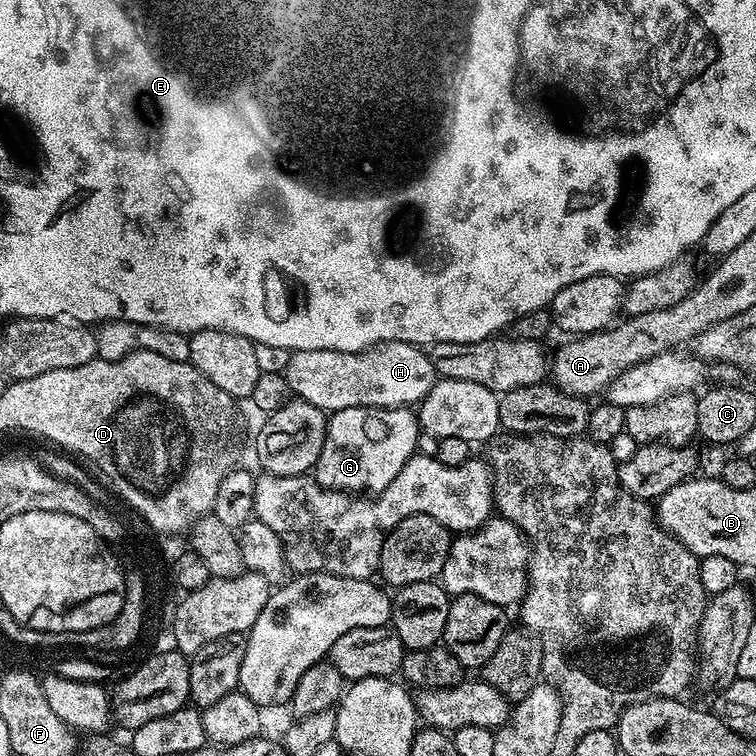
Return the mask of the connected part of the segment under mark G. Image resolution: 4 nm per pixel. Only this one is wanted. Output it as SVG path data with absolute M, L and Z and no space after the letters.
M347 408L328 416L328 431L324 433L322 450L314 469L314 478L323 488L333 488L336 492L353 494L375 494L386 490L390 482L398 476L398 470L406 466L411 456L417 455L416 440L421 433L417 413L406 408Z

